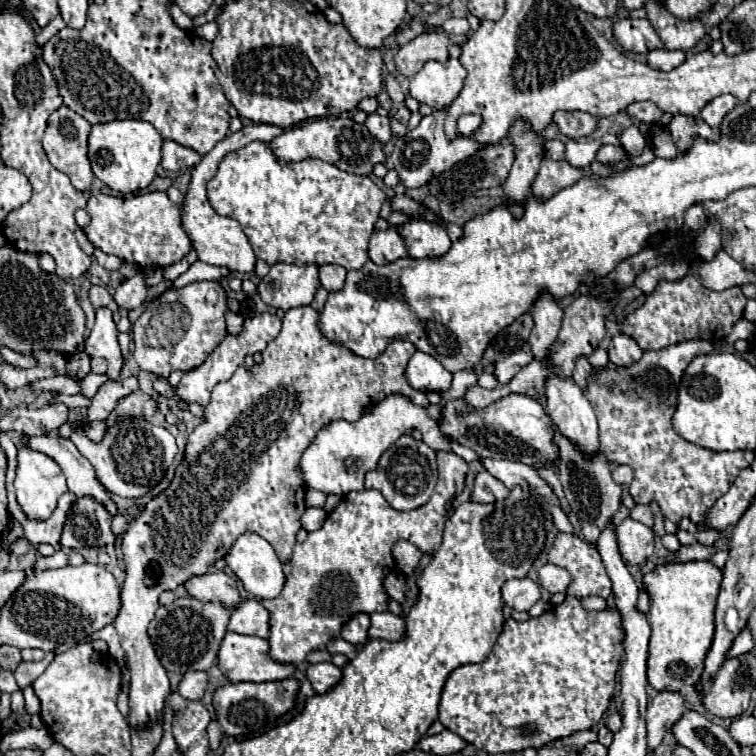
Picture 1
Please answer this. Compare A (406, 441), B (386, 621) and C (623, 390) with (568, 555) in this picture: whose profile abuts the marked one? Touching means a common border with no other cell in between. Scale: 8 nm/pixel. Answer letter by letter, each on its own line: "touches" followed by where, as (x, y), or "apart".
A: apart
B: apart
C: apart

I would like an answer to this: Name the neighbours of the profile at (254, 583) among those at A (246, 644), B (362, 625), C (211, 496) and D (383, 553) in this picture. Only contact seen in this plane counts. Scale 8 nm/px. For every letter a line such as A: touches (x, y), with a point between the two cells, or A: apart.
A: apart
B: apart
C: touches (260, 537)
D: touches (279, 593)

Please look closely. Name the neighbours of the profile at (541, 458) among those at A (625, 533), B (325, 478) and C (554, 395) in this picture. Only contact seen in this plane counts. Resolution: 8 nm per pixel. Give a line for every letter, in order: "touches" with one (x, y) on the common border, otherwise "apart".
A: apart
B: touches (457, 442)
C: touches (548, 415)

